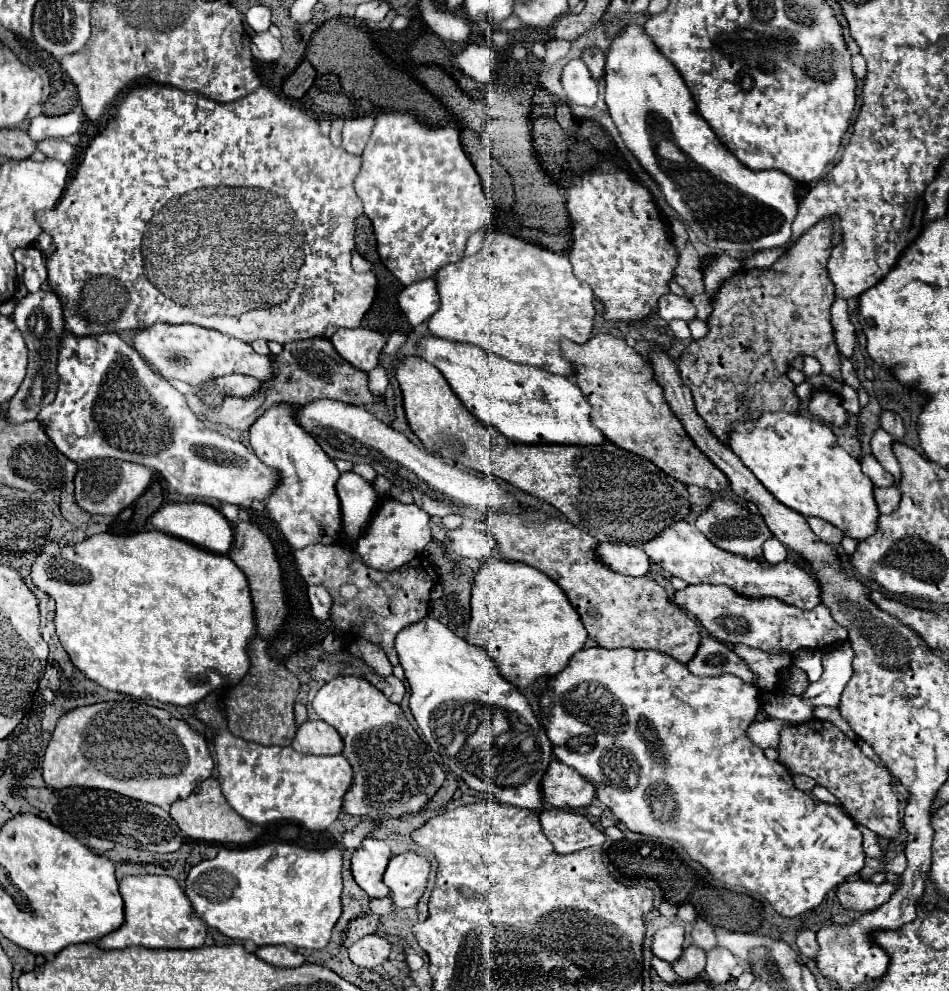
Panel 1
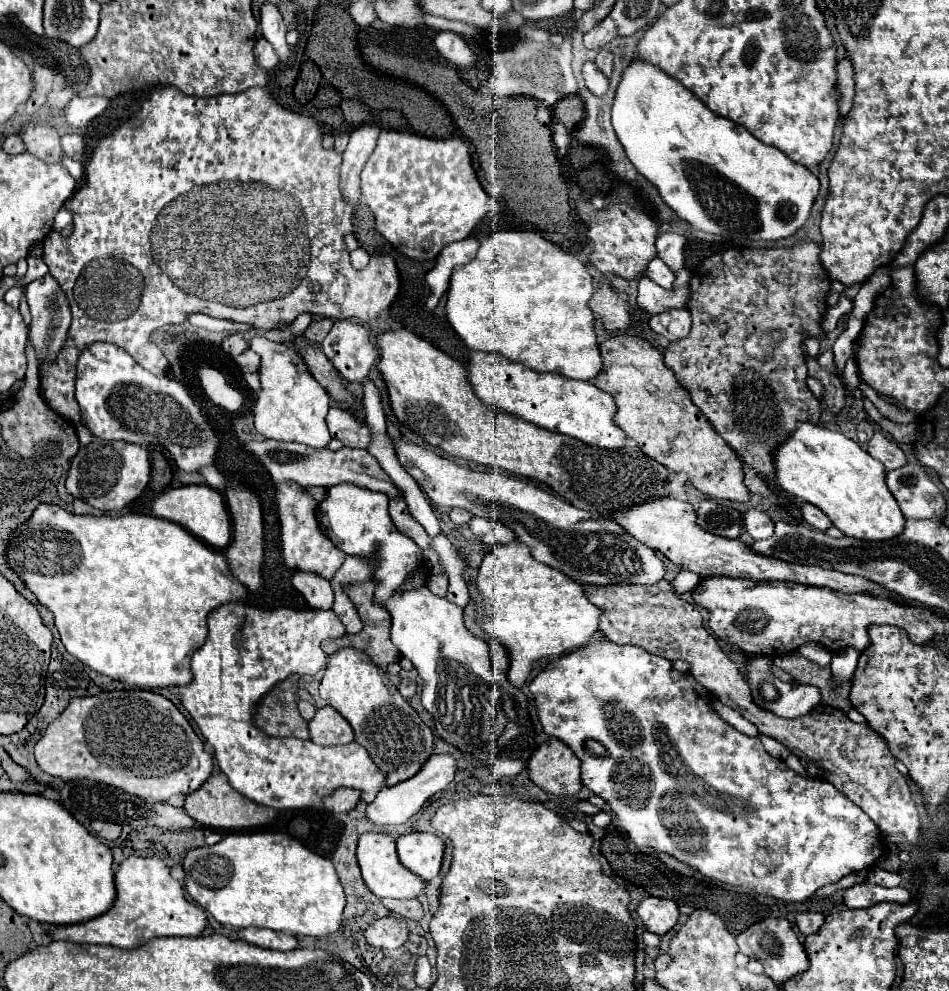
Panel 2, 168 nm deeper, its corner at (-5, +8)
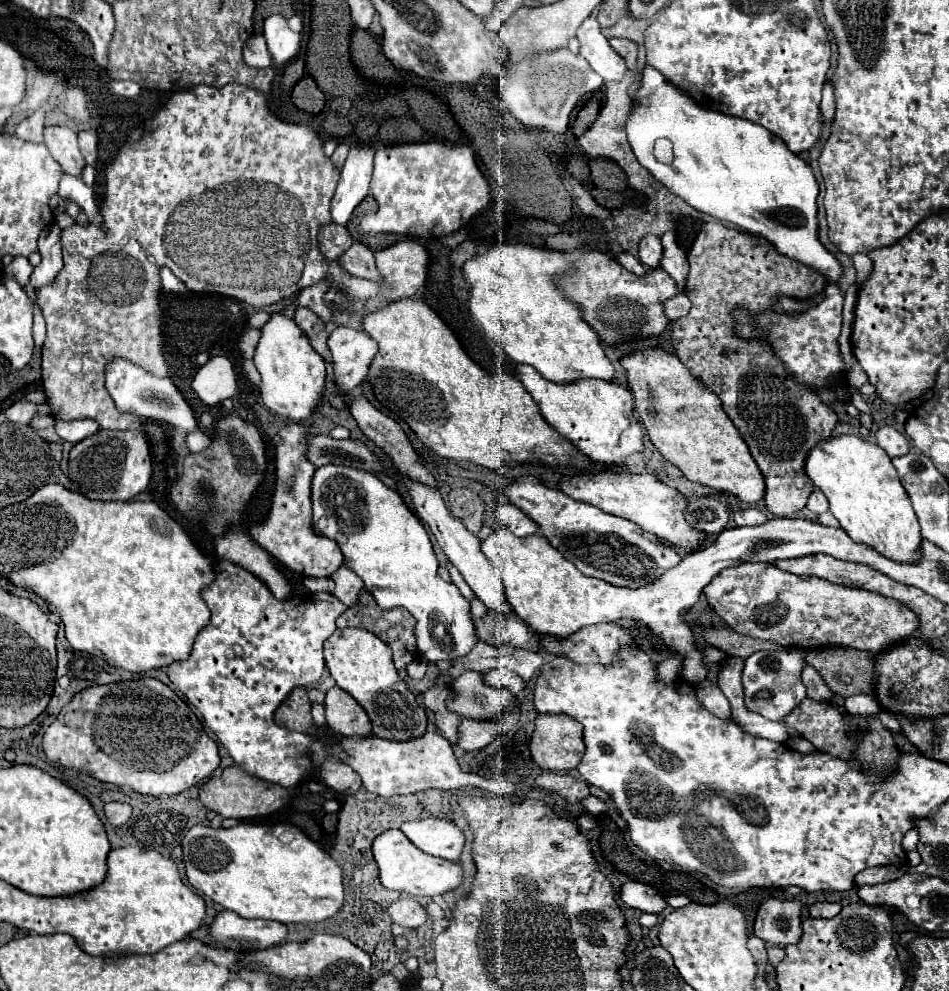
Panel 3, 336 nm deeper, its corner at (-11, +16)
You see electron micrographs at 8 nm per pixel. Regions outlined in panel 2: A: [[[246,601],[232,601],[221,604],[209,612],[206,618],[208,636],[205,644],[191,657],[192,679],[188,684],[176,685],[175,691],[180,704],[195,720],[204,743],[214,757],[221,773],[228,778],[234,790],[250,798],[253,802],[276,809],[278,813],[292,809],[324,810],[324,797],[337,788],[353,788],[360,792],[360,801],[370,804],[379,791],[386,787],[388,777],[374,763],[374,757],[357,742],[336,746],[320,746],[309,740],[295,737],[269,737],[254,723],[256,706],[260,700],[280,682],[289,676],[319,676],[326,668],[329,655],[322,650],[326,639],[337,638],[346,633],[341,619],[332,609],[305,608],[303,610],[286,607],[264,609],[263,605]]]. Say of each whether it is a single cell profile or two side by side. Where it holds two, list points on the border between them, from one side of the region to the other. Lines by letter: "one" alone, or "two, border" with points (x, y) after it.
A: one

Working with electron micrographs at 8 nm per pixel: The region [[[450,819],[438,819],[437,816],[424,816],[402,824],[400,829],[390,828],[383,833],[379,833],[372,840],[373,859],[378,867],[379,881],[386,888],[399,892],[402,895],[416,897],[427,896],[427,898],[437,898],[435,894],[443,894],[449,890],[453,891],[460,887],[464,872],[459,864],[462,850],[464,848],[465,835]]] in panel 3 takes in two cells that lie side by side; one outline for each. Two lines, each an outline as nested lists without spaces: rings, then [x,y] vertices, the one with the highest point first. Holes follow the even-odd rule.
[[[424,816],[402,824],[400,830],[407,839],[431,856],[444,858],[450,862],[459,862],[464,848],[465,835],[450,819],[438,819],[437,816]]]
[[[390,828],[379,833],[372,840],[373,859],[378,867],[379,881],[386,888],[402,895],[416,897],[427,896],[437,898],[435,894],[443,894],[460,887],[464,872],[461,865],[450,860],[426,854],[415,847],[400,829]]]

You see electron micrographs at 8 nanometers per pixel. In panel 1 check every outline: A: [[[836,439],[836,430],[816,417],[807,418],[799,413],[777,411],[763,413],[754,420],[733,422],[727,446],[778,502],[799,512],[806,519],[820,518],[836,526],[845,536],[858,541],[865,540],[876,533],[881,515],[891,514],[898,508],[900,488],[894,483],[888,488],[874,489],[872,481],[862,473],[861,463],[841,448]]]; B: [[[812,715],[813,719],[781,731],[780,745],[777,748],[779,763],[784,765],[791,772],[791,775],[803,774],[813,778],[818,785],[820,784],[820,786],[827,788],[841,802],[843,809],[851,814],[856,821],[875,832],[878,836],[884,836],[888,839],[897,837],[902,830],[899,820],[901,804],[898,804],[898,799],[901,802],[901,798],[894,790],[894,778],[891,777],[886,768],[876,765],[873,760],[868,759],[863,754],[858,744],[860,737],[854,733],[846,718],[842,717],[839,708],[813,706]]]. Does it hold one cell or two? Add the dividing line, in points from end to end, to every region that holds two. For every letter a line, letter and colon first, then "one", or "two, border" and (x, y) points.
A: two, border (875, 489), (873, 499), (877, 510), (881, 514)
B: two, border (813, 718), (833, 723), (845, 735), (857, 743)

